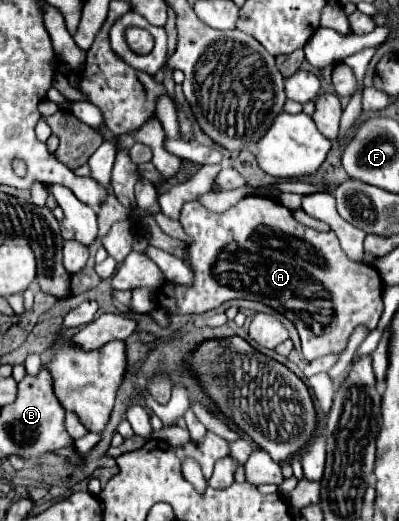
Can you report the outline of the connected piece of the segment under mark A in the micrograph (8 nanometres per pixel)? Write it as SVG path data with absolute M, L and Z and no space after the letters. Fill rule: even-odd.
M253 194L221 214L205 210L199 202L187 202L181 218L185 234L193 240L185 248L193 284L163 284L159 288L157 302L167 314L201 314L233 298L259 300L295 324L307 362L341 352L355 326L365 324L369 330L377 326L383 312L379 272L369 264L349 260L335 232L319 232L299 224L279 200ZM325 310L331 310L331 320L319 326L317 334L311 322L317 322L315 318Z

